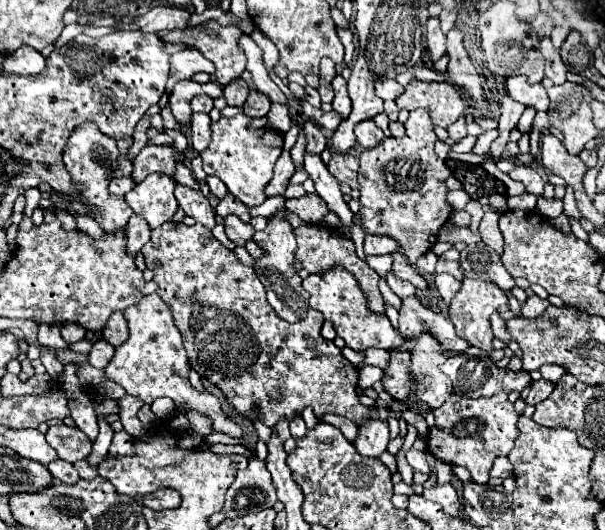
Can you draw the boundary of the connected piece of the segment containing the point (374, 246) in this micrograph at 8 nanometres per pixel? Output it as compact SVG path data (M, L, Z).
M366 233L366 239L364 239L366 255L386 255L386 253L392 253L396 249L398 249L398 245L396 245L394 239L384 237L384 235Z

